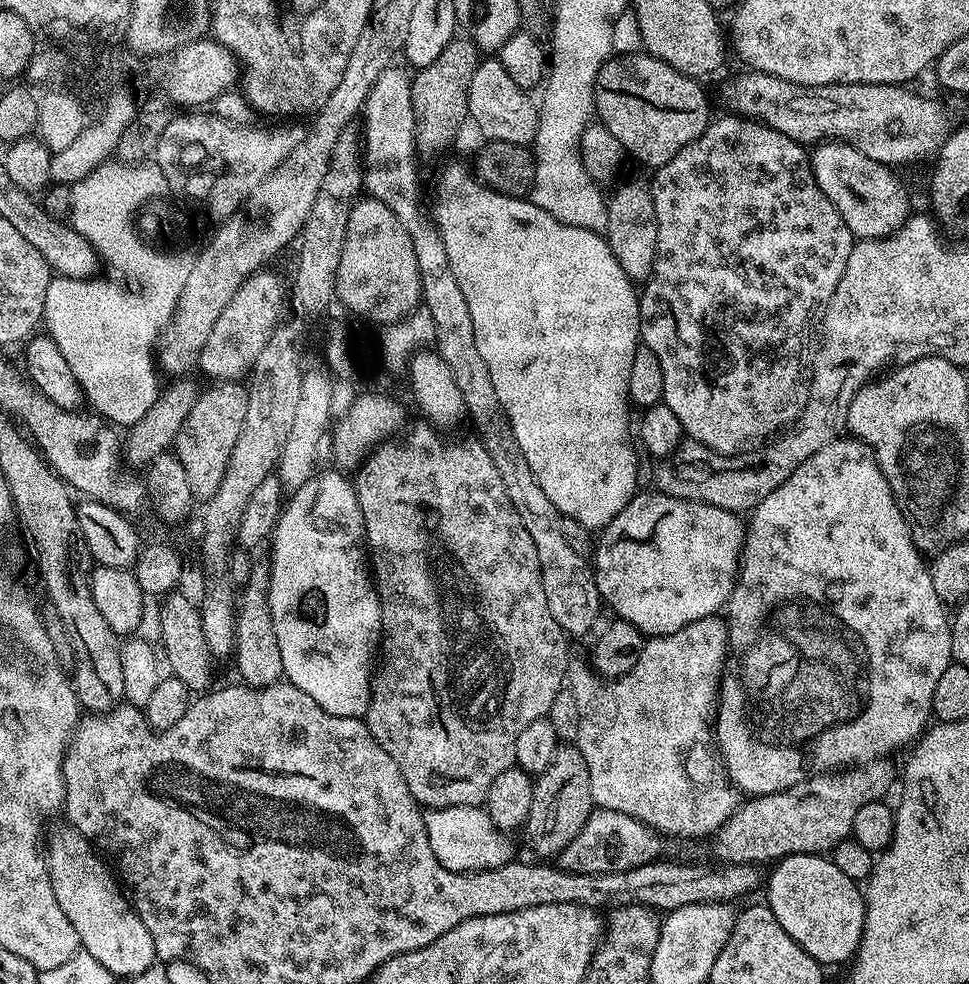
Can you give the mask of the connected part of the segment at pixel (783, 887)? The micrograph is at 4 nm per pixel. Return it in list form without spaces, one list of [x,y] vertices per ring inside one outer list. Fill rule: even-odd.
[[[803,852],[786,856],[772,870],[772,877],[766,880],[766,903],[782,930],[821,966],[847,965],[859,951],[860,939],[864,936],[866,896],[861,885],[846,878],[824,854]]]

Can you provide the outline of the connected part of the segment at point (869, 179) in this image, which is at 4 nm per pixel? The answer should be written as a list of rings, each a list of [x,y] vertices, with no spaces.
[[[821,142],[811,149],[812,173],[826,198],[834,202],[842,222],[851,230],[853,237],[869,240],[888,236],[904,225],[910,215],[908,192],[904,184],[886,164],[866,158],[852,144]]]

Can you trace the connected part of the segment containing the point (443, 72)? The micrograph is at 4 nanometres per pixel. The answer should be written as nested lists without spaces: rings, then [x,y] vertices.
[[[464,34],[453,36],[452,41],[430,62],[412,76],[412,101],[416,115],[416,147],[421,153],[440,152],[460,132],[468,115],[470,78],[478,70],[482,53],[475,41]]]

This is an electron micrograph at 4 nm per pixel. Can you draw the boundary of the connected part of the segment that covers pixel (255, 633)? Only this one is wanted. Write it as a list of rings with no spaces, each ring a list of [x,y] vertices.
[[[253,563],[250,578],[243,585],[238,596],[236,609],[236,650],[234,661],[236,668],[247,687],[269,688],[283,679],[281,651],[278,650],[277,634],[274,633],[274,622],[270,614],[268,591],[270,590],[270,572],[267,563]]]

